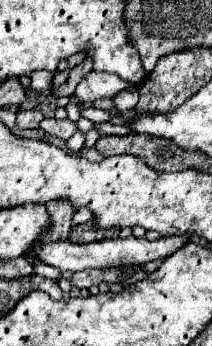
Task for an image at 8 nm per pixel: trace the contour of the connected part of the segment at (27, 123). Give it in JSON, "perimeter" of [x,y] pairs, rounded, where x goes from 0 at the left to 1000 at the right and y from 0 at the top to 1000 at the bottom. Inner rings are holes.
{"perimeter":[[[94,318],[75,329],[75,358],[94,370],[179,370],[198,347],[208,347],[208,329],[189,318]]]}

